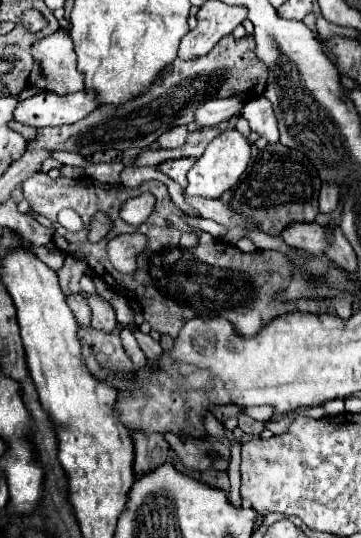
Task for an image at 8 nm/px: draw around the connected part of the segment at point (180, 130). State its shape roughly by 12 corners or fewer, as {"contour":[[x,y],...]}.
{"contour":[[175,126],[161,134],[161,148],[179,148],[185,144],[187,126]]}

